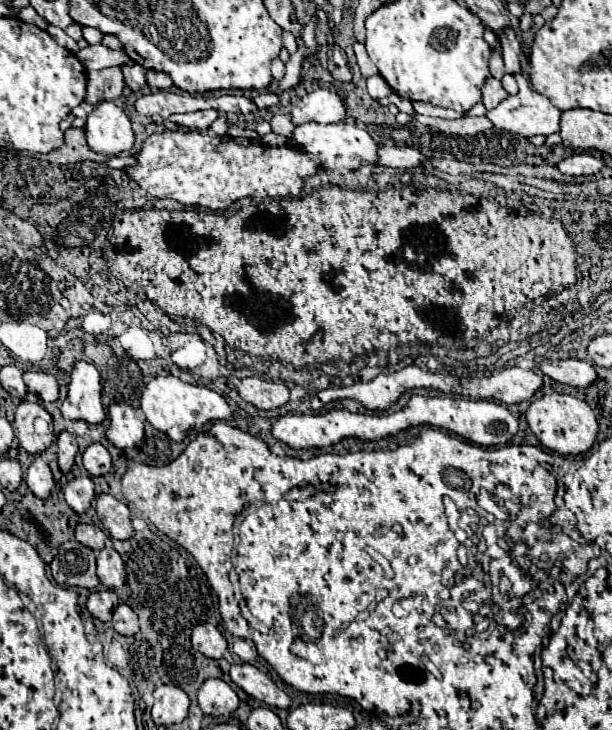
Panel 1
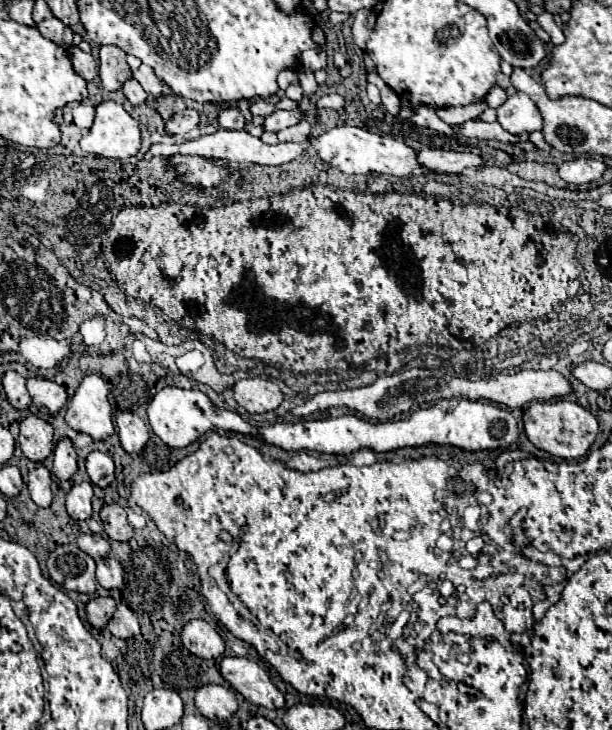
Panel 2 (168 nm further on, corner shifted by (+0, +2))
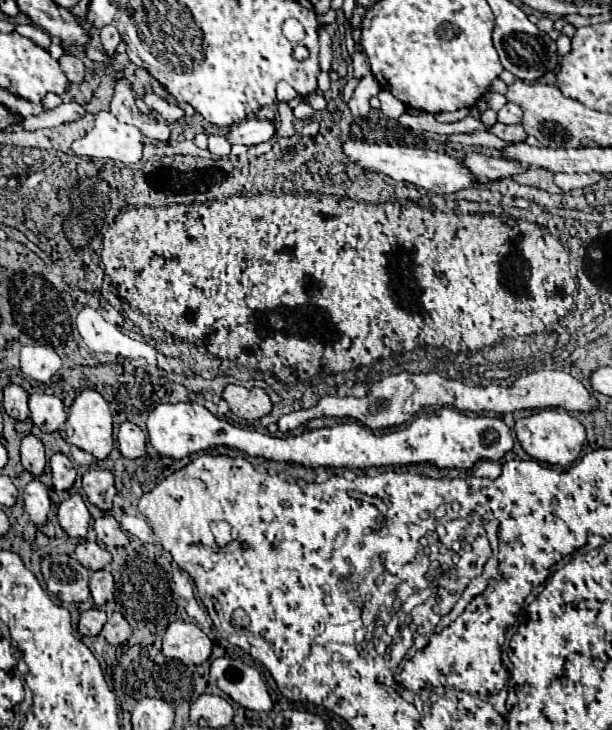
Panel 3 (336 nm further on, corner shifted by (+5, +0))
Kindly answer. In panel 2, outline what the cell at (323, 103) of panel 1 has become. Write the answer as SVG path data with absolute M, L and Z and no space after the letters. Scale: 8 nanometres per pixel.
M295 108L295 110L275 110L273 114L269 114L265 118L263 128L265 128L265 132L279 132L283 128L299 124L303 118L305 118L305 112L301 112L301 108Z

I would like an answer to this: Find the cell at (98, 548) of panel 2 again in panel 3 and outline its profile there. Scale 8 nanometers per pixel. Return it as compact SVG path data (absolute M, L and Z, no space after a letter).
M84 540L84 542L78 544L76 558L88 570L102 570L112 560L112 556L110 556L110 552L106 548L98 546L96 542L88 542L88 540Z

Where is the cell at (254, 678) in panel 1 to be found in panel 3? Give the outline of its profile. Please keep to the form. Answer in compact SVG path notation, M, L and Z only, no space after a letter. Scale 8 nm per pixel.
M216 658L210 664L210 676L216 686L236 704L256 712L266 712L272 708L270 694L258 670L252 666L246 666L240 660L232 658Z

